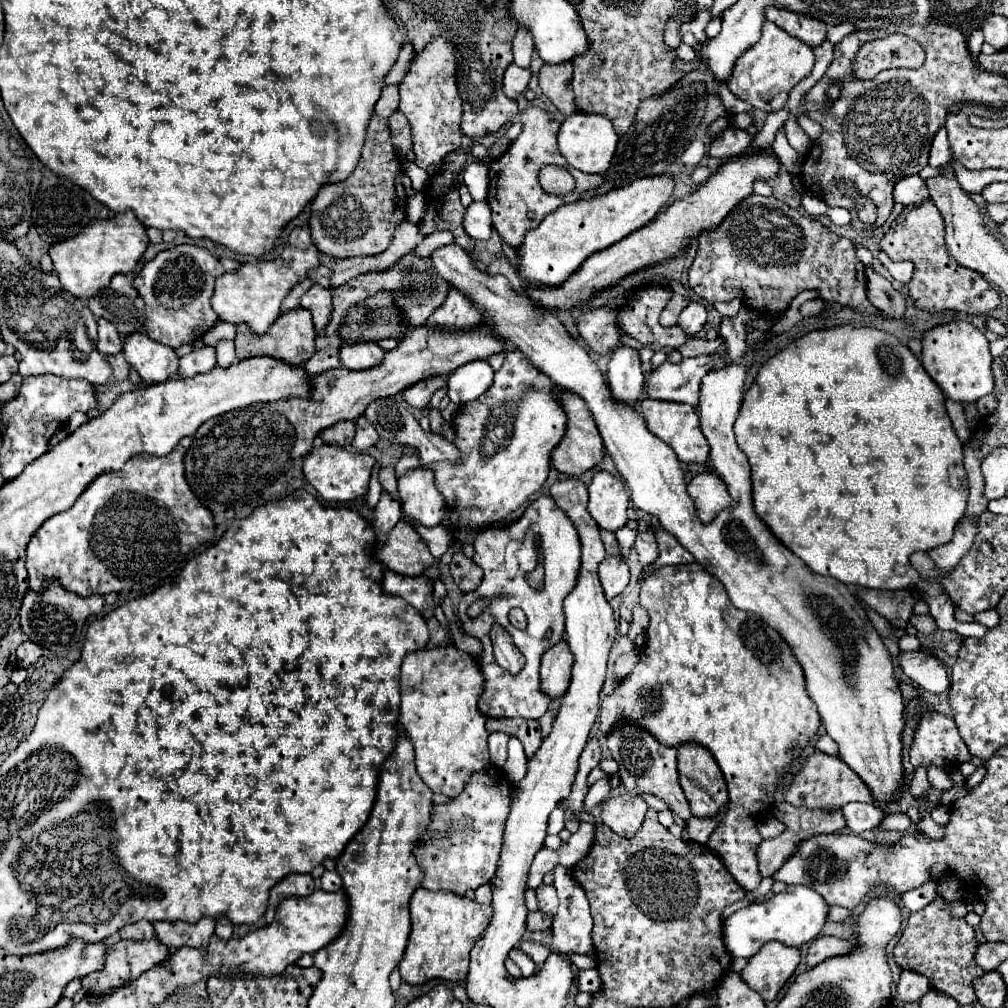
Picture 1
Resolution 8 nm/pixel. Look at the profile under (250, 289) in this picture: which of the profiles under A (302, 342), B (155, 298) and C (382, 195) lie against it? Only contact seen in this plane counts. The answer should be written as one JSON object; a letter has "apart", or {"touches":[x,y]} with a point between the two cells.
{"A":{"touches":[258,334]},"B":{"touches":[211,297]},"C":{"touches":[311,240]}}

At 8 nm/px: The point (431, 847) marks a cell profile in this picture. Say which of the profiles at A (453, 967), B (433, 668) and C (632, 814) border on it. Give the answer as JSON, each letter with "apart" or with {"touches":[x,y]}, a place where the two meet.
{"A":{"touches":[442,889]},"B":{"touches":[469,779]},"C":"apart"}

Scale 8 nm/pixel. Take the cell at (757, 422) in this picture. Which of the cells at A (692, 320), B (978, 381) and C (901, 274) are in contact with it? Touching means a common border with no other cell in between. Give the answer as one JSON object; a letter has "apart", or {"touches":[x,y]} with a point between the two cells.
{"A":"apart","B":{"touches":[932,378]},"C":"apart"}

